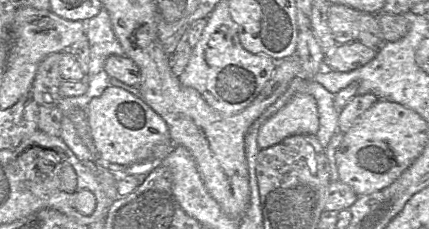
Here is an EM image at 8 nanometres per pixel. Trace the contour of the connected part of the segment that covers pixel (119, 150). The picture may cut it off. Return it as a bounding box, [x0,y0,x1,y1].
[86,86,170,166]

